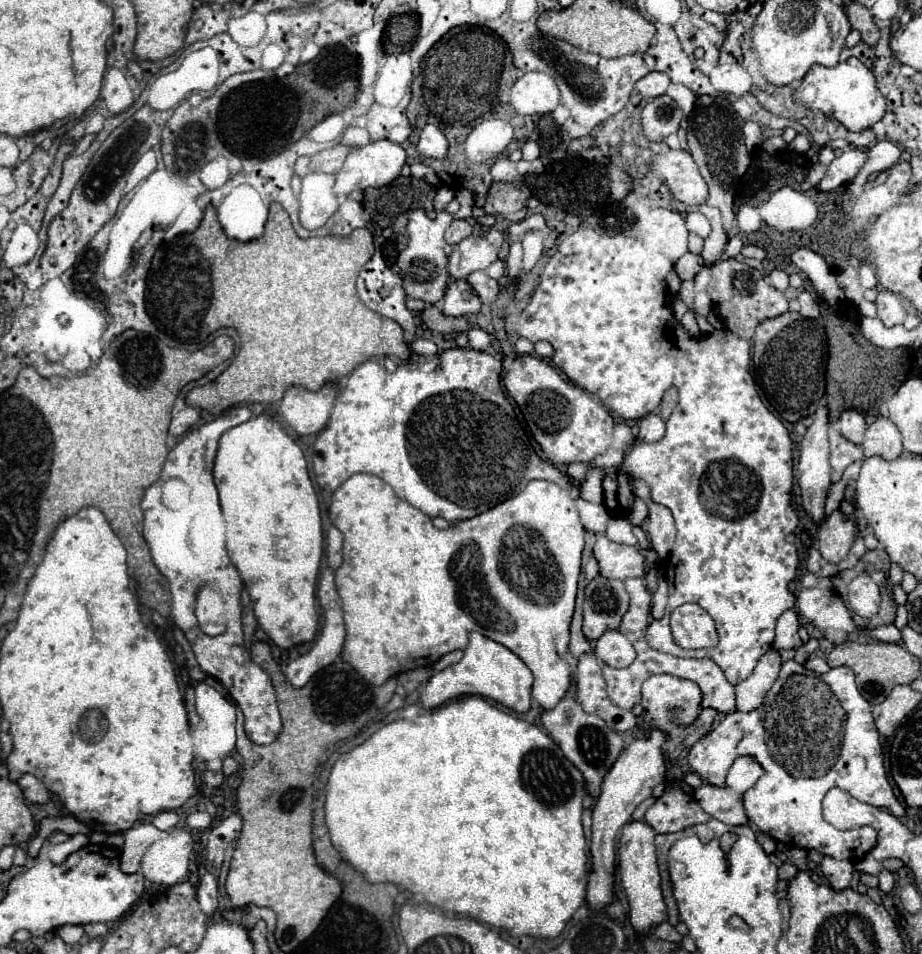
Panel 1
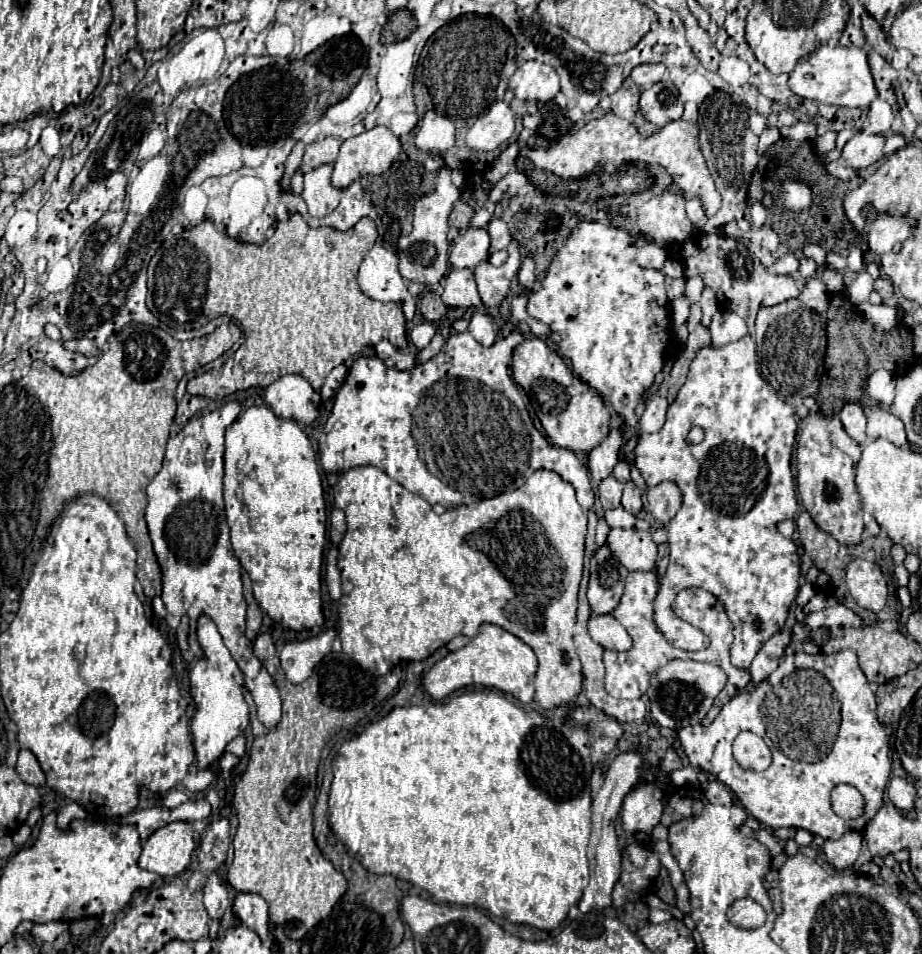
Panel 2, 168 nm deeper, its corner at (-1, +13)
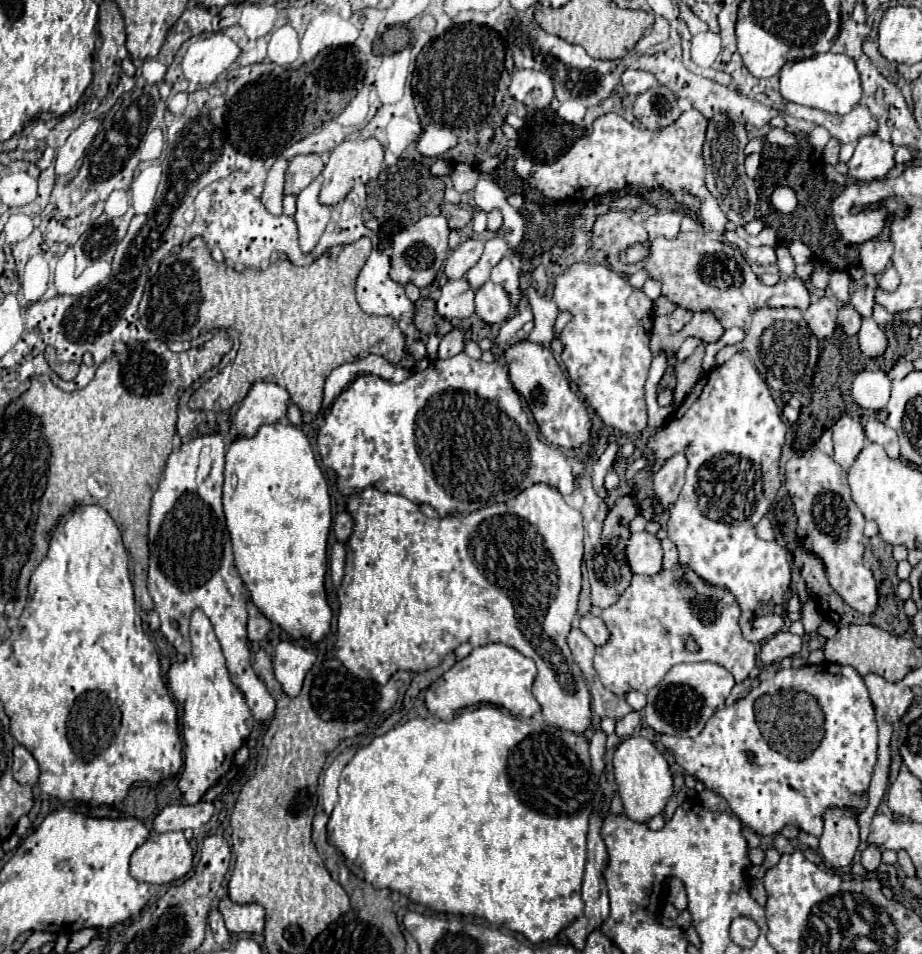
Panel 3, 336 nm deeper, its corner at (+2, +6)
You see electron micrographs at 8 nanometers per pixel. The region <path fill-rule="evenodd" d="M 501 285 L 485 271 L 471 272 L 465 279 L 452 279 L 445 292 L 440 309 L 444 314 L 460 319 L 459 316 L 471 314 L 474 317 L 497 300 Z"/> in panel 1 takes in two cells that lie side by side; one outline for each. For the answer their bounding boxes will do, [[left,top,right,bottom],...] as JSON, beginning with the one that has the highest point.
[[465,270,501,307],[440,278,483,319]]

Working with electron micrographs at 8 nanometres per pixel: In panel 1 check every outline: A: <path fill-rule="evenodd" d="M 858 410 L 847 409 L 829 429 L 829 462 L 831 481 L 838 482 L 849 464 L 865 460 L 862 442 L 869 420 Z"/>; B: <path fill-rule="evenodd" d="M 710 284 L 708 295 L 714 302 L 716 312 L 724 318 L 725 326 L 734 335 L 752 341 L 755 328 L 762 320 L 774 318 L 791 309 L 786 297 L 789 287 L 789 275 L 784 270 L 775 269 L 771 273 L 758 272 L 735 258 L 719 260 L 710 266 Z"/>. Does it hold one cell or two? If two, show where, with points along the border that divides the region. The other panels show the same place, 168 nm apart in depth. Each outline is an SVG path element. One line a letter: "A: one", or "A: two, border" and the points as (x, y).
A: two, border (835, 424), (836, 428), (847, 439), (861, 445)
B: two, border (766, 274), (766, 281), (785, 293)

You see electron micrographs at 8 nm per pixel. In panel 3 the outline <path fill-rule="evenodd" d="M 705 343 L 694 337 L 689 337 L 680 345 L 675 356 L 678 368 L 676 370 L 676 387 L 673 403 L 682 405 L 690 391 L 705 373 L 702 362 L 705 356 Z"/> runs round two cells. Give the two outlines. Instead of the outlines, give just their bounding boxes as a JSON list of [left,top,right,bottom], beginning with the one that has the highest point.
[[675,337,702,363],[673,343,705,406]]

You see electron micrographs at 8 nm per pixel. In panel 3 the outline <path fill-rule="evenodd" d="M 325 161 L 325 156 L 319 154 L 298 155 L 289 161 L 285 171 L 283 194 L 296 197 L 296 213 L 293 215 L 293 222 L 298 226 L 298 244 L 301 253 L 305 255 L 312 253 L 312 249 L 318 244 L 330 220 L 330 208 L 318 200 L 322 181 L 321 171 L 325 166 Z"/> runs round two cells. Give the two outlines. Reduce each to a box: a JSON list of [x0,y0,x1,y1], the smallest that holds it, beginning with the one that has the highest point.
[[283,154,325,196],[293,175,330,255]]

